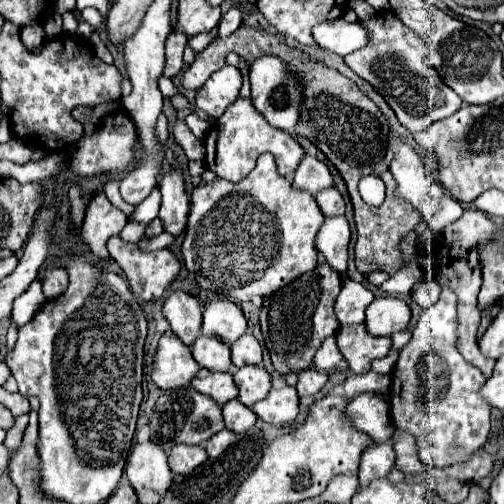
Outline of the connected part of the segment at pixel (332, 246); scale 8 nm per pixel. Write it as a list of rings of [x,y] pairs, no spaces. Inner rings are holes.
[[[326,216],[316,236],[316,248],[318,252],[322,252],[326,262],[340,274],[346,272],[348,242],[350,242],[350,226],[346,216]]]

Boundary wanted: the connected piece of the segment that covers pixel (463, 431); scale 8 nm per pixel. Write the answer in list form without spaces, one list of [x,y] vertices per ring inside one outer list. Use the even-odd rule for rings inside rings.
[[[446,282],[440,284],[442,294],[440,300],[426,308],[416,324],[412,328],[410,342],[400,350],[398,362],[394,366],[392,374],[392,386],[390,386],[390,414],[392,422],[398,430],[408,430],[418,440],[418,456],[428,468],[440,468],[446,464],[452,464],[456,460],[464,460],[470,452],[478,450],[490,432],[490,404],[482,400],[482,384],[486,382],[486,376],[472,364],[468,364],[456,350],[456,294],[452,290],[446,290]],[[452,444],[458,446],[458,454],[452,452]]]

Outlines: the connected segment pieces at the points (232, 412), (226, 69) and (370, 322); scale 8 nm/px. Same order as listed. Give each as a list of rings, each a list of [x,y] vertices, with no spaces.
[[[236,398],[224,404],[224,424],[228,430],[242,434],[242,432],[250,430],[256,424],[256,420],[258,420],[258,416],[248,406],[238,402]]]
[[[222,66],[196,92],[196,106],[212,118],[220,118],[224,110],[238,98],[242,88],[242,74],[236,66]]]
[[[382,296],[366,308],[366,328],[372,336],[390,336],[408,328],[410,314],[410,306],[404,300]]]

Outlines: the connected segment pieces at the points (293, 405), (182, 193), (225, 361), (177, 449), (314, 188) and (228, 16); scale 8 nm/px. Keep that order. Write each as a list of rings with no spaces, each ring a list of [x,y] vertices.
[[[284,386],[280,390],[272,388],[264,400],[260,400],[260,402],[256,402],[252,406],[252,410],[268,424],[288,424],[288,422],[294,422],[294,418],[298,416],[298,394],[296,394],[296,388],[294,386]]]
[[[170,166],[170,170],[160,180],[162,192],[162,206],[160,206],[160,220],[166,232],[172,236],[182,234],[186,228],[186,218],[190,210],[190,200],[184,186],[184,174],[180,166]]]
[[[198,336],[190,348],[192,348],[194,360],[202,368],[226,372],[232,366],[232,362],[230,362],[230,348],[226,344],[222,344],[222,340]]]
[[[176,444],[168,452],[168,464],[174,474],[190,474],[196,466],[200,466],[208,458],[204,446],[190,446],[190,444]]]
[[[304,154],[302,162],[294,174],[294,186],[300,190],[308,190],[310,194],[318,194],[320,190],[332,184],[332,174],[326,164],[322,164],[316,156]]]
[[[236,6],[231,7],[220,20],[218,36],[230,36],[234,30],[238,30],[242,24],[242,12]]]

